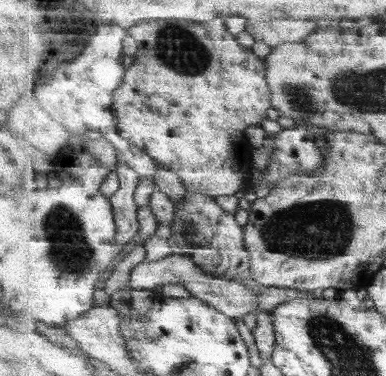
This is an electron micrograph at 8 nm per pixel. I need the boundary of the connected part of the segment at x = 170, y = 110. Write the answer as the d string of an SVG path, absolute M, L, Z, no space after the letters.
M223 18L209 23L142 22L129 32L139 40L139 54L116 92L115 111L121 136L145 149L160 166L181 176L190 192L216 197L245 191L255 170L255 148L247 138L247 130L261 126L274 108L267 60L255 53L253 47L239 44Z

